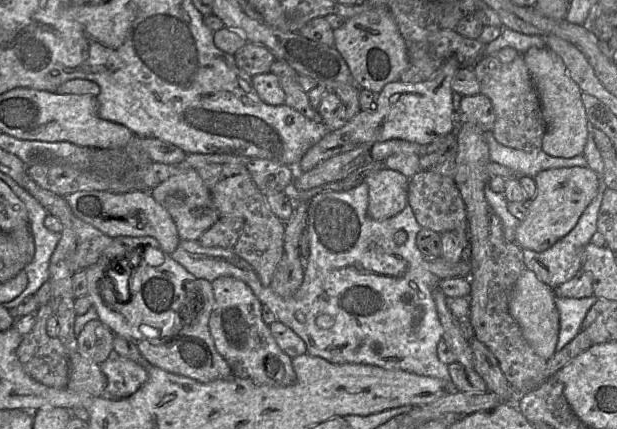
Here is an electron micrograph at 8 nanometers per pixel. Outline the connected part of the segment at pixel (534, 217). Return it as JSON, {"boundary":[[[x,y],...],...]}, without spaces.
{"boundary":[[[589,167],[548,169],[533,177],[537,192],[528,202],[528,214],[515,231],[515,243],[521,249],[543,252],[566,236],[577,224],[580,216],[597,195],[599,180]]]}

